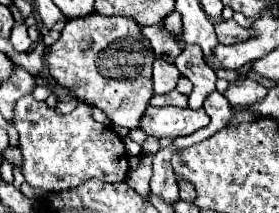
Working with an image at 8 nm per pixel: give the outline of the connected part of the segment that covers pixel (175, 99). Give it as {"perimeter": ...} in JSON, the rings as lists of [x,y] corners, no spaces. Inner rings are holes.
{"perimeter":[[[177,89],[165,93],[165,95],[153,95],[151,99],[153,107],[161,107],[161,105],[175,105],[175,107],[187,107],[187,95],[179,93]]]}

